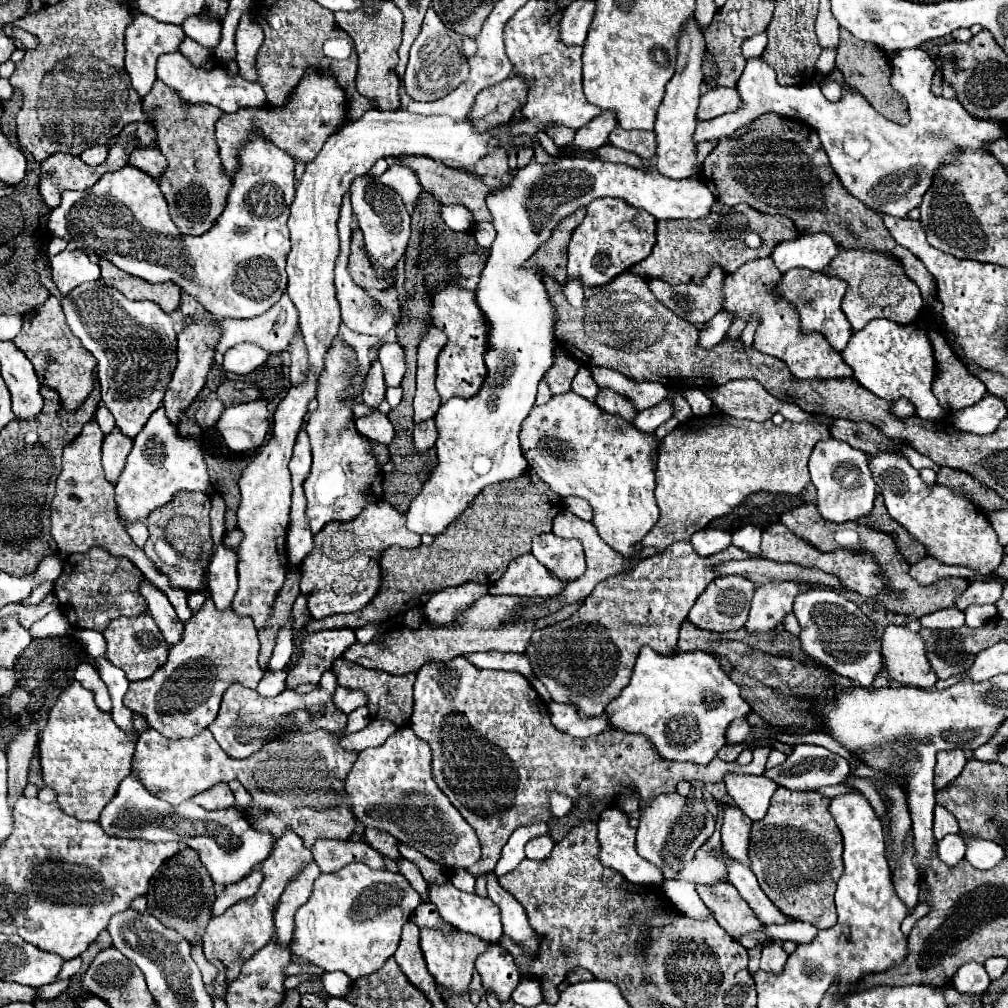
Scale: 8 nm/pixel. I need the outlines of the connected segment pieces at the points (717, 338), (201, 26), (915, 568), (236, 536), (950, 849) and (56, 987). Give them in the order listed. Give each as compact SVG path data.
M720 311L716 317L712 317L712 319L700 329L698 345L700 345L702 349L712 349L714 345L718 345L718 343L724 339L724 335L726 335L726 331L728 331L728 327L730 327L732 321L734 321L734 315L732 315L732 313Z
M188 17L188 21L182 23L182 29L190 39L202 43L204 47L214 49L220 41L220 29L222 27L220 27L220 21L214 21L214 19Z
M924 557L922 561L918 561L910 567L910 577L914 577L914 581L918 581L918 585L932 585L932 583L942 581L946 577L964 577L964 579L968 579L968 575L972 579L984 579L984 577L968 571L966 567L944 565L942 561L934 559L934 557Z
M235 529L234 531L226 532L223 537L224 544L230 548L234 549L234 551L237 550L237 547L240 545L240 543L243 540L243 533L239 529Z
M946 835L938 841L938 855L946 865L956 865L966 855L966 843L960 835Z
M68 979L68 981L54 981L54 983L50 983L50 985L44 985L44 987L38 989L38 997L36 997L36 999L54 999L54 997L58 997L64 989L68 989L70 985L72 985L70 979Z

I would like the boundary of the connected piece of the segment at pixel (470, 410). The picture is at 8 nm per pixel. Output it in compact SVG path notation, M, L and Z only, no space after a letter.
M562 157L562 161L550 161L550 165L538 165L538 161L530 159L526 167L518 167L512 171L512 181L506 187L494 189L486 197L488 209L492 213L492 225L496 229L496 241L490 247L490 259L476 287L476 301L480 309L486 313L486 319L490 321L490 327L492 327L490 349L484 355L488 375L480 393L474 395L472 399L466 401L462 397L452 397L440 405L434 417L436 429L438 429L438 439L436 439L438 463L430 473L430 479L424 483L420 495L410 503L410 509L406 513L410 531L419 535L434 536L442 533L454 519L460 517L460 513L474 501L474 497L484 487L492 483L518 479L526 471L528 461L522 453L518 431L520 431L520 423L534 407L536 387L542 375L552 367L556 337L552 329L554 313L552 313L552 305L548 301L548 293L542 283L542 277L534 269L526 269L522 265L536 253L538 245L542 245L546 237L550 237L558 221L562 221L564 217L570 217L580 207L586 207L596 197L626 199L630 205L646 209L656 219L702 219L710 215L710 207L716 201L716 197L700 179L690 177L690 179L676 181L660 175L658 171L640 171L622 163L604 163L604 161L586 159L586 157Z

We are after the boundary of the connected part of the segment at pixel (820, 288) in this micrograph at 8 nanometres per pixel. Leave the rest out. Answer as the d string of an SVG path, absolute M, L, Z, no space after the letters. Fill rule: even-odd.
M790 269L790 273L786 273L782 279L780 293L796 305L800 313L802 331L820 331L838 351L846 347L852 337L850 323L846 321L846 315L840 307L842 297L846 293L846 281L840 281L840 277L830 277L826 273L814 273L810 269Z

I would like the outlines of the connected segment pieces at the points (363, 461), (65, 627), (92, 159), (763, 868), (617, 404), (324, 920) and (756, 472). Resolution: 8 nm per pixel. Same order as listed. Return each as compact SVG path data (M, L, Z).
M336 339L326 355L326 369L318 383L318 409L308 415L306 433L312 443L312 471L304 481L304 493L308 499L306 517L310 531L316 535L328 521L350 521L368 503L382 497L382 471L374 461L370 443L352 425L352 411L342 401L352 401L346 391L348 377L356 369L354 353L350 347Z
M46 615L30 627L30 635L36 639L60 637L60 635L68 635L70 631L72 631L72 627L70 627L66 615Z
M92 145L92 147L88 147L80 153L80 159L86 165L100 165L100 163L106 161L106 157L108 157L108 147L106 145Z
M780 787L770 801L770 809L766 817L752 823L750 849L748 849L752 871L758 877L758 883L762 891L770 897L770 901L788 917L812 923L818 929L830 929L832 925L836 925L838 917L834 905L834 891L844 869L842 835L832 815L828 813L828 801L830 799L814 791L790 791Z
M600 389L594 401L600 409L608 411L608 413L618 413L628 421L634 421L634 417L638 415L638 409L634 409L632 401L626 401L626 397L622 397L620 393L614 393L612 389Z
M350 863L336 873L320 873L312 897L296 911L292 955L324 971L344 971L352 981L378 971L394 955L402 925L412 917L422 897L404 875Z
M712 413L710 417L692 417L690 421L680 423L670 435L662 439L662 453L658 457L656 469L656 499L660 507L660 519L656 527L640 541L642 549L654 547L658 553L664 553L664 549L676 541L690 541L696 531L704 529L712 519L730 513L750 493L770 491L798 495L810 483L808 457L814 445L828 437L828 427L816 421L784 421L778 427L770 419L756 423L746 419L740 421L724 413Z

